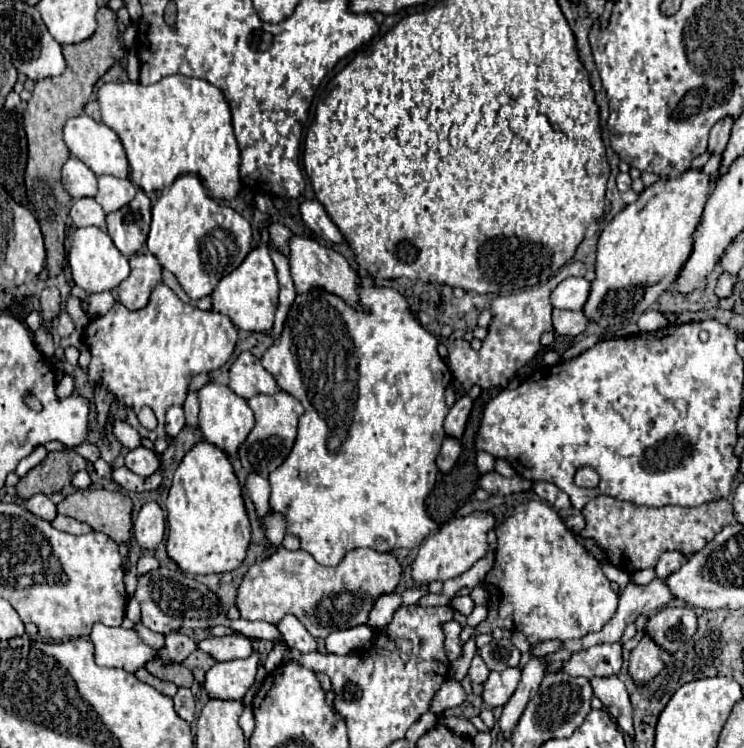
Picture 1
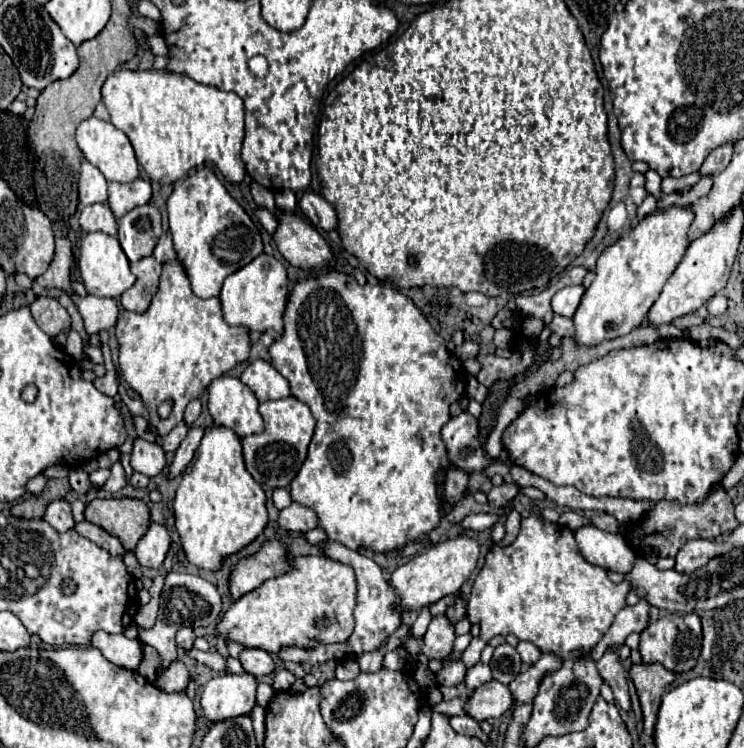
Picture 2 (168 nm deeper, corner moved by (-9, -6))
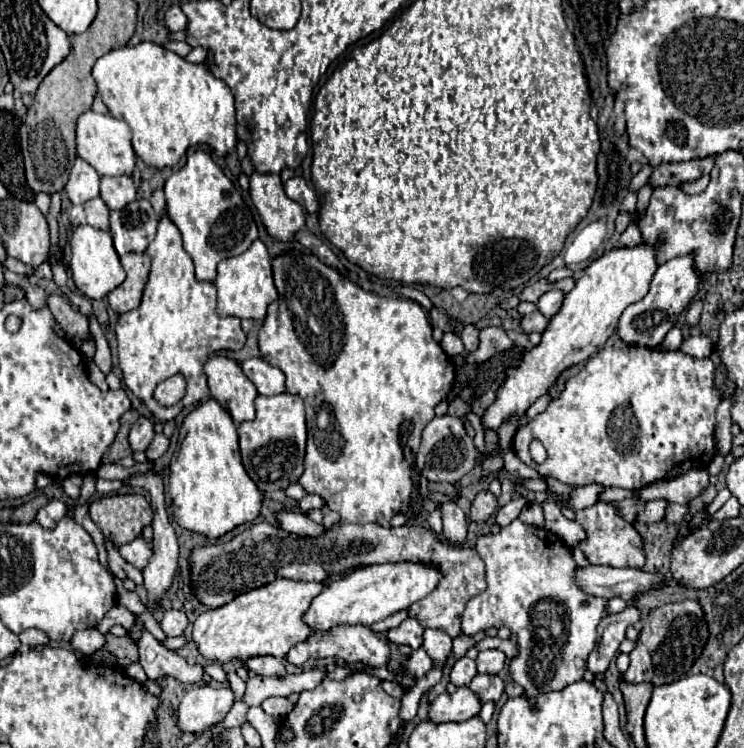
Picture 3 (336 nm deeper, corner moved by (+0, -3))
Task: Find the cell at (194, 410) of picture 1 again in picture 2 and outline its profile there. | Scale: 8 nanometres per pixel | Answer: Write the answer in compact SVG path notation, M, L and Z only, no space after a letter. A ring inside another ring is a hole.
M190 428L190 430L188 430L188 436L182 440L182 444L180 444L180 448L176 450L176 456L174 456L172 464L170 464L168 480L180 476L180 474L186 470L186 466L190 464L194 452L196 452L200 440L202 440L202 436L204 436L204 428Z

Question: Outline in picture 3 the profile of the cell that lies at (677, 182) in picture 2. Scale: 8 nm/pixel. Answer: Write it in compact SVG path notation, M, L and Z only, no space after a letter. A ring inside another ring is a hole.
M643 185L643 187L639 189L639 195L637 195L637 211L645 211L645 209L647 209L651 193L653 193L653 187L651 187L651 185Z

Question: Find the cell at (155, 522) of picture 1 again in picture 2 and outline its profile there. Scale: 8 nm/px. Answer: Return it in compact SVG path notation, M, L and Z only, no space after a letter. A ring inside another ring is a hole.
M152 522L148 532L142 536L138 546L134 548L134 556L144 568L160 568L170 548L170 534L162 524Z

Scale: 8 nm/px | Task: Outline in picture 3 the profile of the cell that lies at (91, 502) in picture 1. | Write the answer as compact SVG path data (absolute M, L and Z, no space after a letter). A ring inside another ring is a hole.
M143 495L101 497L89 505L91 519L117 547L131 543L151 523L151 507Z

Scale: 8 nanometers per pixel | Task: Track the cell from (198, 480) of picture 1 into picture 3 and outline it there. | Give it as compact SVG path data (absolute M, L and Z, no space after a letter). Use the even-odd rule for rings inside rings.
M209 399L185 417L183 427L189 427L189 429L181 441L179 457L171 461L171 467L169 467L169 495L173 499L175 521L183 529L201 533L207 539L217 539L241 523L255 521L261 509L263 495L259 493L257 485L251 481L251 477L247 477L243 469L241 455L239 455L239 443L237 443L237 427L233 425L229 413L215 399Z

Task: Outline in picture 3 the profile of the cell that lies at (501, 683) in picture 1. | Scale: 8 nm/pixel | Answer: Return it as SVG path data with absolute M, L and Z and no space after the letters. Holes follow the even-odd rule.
M459 687L455 693L439 695L429 709L431 721L467 721L479 715L483 701L469 687Z

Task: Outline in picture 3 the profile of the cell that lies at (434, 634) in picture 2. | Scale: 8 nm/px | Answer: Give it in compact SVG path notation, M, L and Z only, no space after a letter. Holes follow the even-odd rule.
M409 617L397 629L387 631L385 637L397 645L411 645L413 649L419 649L423 645L423 631L423 625L415 617Z

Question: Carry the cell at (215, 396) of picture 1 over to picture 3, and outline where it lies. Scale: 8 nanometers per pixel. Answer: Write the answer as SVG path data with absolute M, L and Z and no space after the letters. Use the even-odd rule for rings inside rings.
M211 357L205 367L209 397L215 399L233 419L235 425L255 419L255 385L243 375L241 367L227 357Z

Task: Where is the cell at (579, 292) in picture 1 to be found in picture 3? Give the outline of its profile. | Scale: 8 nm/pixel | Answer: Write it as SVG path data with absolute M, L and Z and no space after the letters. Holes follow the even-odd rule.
M551 289L547 293L543 293L537 301L537 309L545 315L545 317L553 317L561 305L563 305L563 299L565 299L565 293L559 291L559 289Z

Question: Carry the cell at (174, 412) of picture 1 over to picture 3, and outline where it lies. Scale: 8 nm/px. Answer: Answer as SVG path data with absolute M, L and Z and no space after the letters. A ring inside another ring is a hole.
M159 433L159 435L153 437L153 441L151 441L149 449L145 451L145 455L147 455L151 461L155 461L155 459L159 459L159 457L167 451L167 447L169 447L169 439L167 439L163 433Z

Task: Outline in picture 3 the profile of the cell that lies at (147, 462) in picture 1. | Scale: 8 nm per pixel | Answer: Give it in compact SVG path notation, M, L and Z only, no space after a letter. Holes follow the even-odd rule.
M141 417L129 433L129 445L133 451L147 451L151 439L153 439L153 421Z

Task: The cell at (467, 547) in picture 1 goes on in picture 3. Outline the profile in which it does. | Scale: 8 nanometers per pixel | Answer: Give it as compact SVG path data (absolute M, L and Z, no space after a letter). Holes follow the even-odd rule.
M383 563L383 565L369 565L347 575L341 581L331 583L315 601L311 609L305 613L303 621L311 625L313 631L329 631L335 625L373 625L397 611L409 609L415 601L427 597L441 581L443 573L433 563Z

